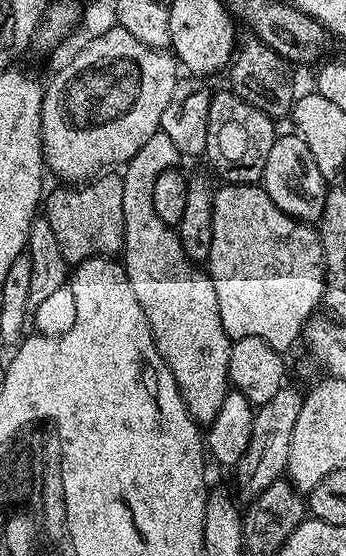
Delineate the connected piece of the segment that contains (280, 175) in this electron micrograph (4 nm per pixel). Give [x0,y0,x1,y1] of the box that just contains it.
[261,133,329,223]

